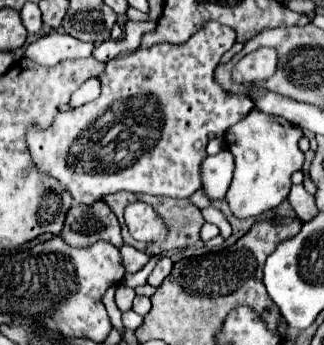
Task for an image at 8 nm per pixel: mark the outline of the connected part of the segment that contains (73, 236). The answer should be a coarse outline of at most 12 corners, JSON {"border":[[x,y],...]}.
{"border":[[102,200],[74,204],[62,238],[70,246],[124,244],[116,216]]}

